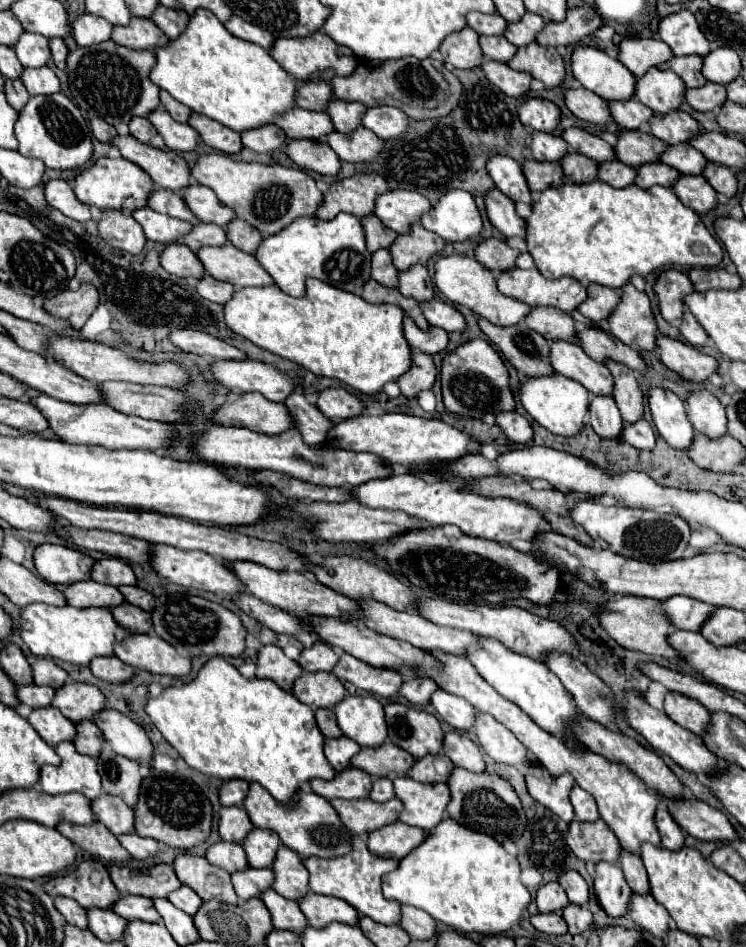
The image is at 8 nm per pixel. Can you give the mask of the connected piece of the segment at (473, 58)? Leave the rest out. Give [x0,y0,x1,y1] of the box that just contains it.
[439,27,485,69]

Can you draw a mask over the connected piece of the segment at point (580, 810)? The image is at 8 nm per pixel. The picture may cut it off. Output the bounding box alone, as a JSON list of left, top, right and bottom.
[571,785,601,823]

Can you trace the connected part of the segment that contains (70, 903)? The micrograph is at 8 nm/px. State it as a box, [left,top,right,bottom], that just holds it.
[55,897,87,929]

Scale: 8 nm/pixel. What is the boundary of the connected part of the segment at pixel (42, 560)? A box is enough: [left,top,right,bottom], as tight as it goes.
[35,545,93,585]

